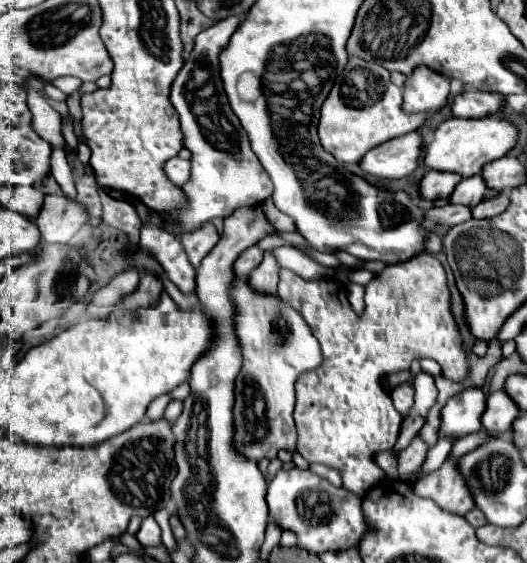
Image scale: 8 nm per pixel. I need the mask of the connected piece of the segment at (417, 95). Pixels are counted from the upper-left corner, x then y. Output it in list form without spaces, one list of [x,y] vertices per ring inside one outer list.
[[[419,66],[405,80],[403,112],[435,114],[449,102],[449,78],[425,66]]]

